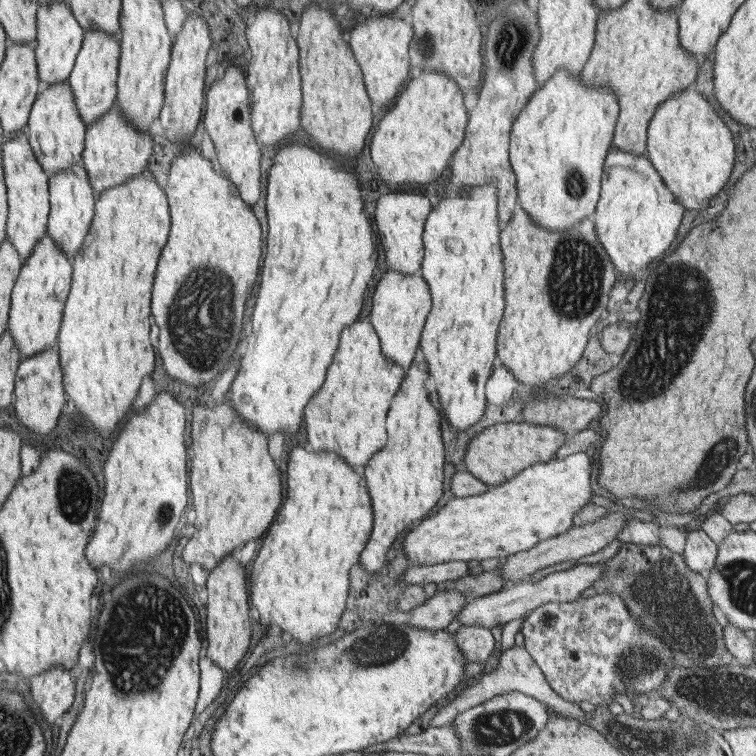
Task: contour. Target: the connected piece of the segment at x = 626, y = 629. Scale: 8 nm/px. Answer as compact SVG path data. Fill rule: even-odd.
M598 594L592 598L579 598L573 602L550 602L537 606L521 624L520 632L525 635L525 649L533 661L542 669L549 685L566 701L571 703L591 702L595 705L616 701L616 692L632 694L654 694L671 668L675 668L675 656L668 646L630 616L624 600L616 594Z

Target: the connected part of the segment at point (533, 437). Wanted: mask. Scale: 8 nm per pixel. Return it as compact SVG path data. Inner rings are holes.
M519 421L498 423L479 431L469 442L462 462L467 472L480 482L493 487L509 481L530 466L553 460L554 454L566 442L568 436L553 426Z

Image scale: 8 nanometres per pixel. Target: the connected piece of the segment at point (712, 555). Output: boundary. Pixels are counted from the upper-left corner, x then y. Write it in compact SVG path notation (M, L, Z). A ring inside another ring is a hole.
M702 530L690 532L686 539L684 555L682 554L685 564L699 573L702 570L711 570L718 556L717 545Z

